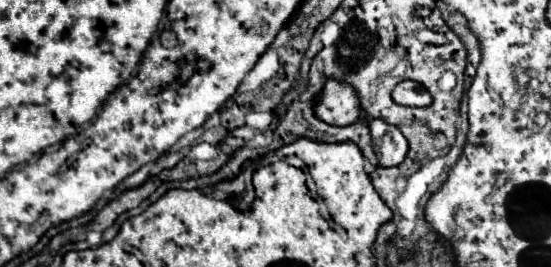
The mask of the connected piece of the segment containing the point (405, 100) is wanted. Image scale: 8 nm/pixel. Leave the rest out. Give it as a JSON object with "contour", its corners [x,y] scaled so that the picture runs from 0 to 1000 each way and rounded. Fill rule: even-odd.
{"contour":[[[748,300],[726,307],[711,345],[711,375],[724,393],[744,401],[771,401],[784,386],[777,337]]]}

